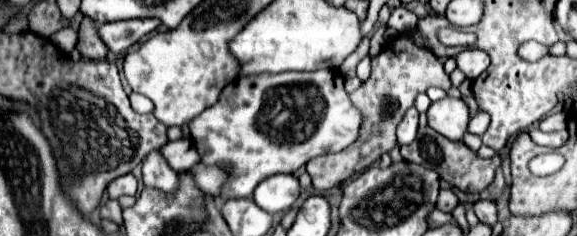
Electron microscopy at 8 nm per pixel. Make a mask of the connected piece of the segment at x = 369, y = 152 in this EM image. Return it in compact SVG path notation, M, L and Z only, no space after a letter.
M399 35L393 41L387 41L385 49L371 59L369 81L363 83L355 93L351 93L353 105L361 109L365 115L365 123L361 127L359 139L351 147L339 153L321 155L307 163L307 173L313 179L313 187L317 191L331 189L335 185L341 185L345 179L363 173L367 167L377 165L379 157L391 151L397 143L395 139L397 123L403 119L405 111L413 107L415 97L419 93L425 93L429 87L441 87L445 91L451 87L451 81L443 69L443 63L433 53L419 49L411 37Z

